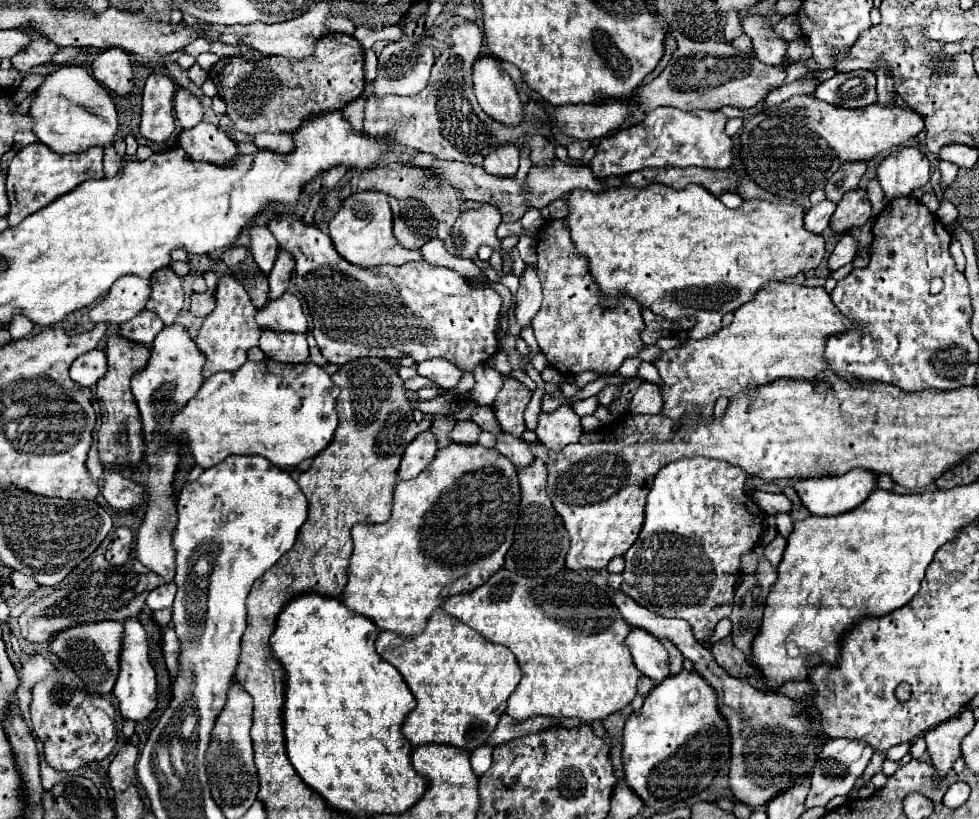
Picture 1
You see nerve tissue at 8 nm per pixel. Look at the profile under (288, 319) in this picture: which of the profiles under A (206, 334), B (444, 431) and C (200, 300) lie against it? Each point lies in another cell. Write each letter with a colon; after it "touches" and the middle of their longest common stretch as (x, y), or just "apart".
A: touches (256, 323)
B: apart
C: apart

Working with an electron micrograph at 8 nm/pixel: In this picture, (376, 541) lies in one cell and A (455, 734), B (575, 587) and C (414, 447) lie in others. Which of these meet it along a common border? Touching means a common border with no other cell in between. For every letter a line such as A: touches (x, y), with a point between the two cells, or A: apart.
A: touches (414, 635)
B: touches (473, 590)
C: touches (422, 471)

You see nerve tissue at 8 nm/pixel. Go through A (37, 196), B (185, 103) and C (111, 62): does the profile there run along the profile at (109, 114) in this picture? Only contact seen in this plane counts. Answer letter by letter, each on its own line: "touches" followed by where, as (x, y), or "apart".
A: touches (67, 153)
B: apart
C: touches (96, 79)

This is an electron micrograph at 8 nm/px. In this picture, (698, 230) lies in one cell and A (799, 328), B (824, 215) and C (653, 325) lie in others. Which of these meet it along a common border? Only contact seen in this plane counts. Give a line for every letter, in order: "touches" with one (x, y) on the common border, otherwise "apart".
A: touches (758, 291)
B: touches (806, 229)
C: touches (671, 318)

